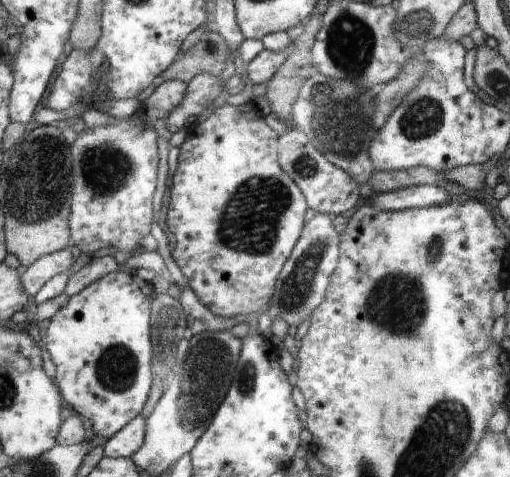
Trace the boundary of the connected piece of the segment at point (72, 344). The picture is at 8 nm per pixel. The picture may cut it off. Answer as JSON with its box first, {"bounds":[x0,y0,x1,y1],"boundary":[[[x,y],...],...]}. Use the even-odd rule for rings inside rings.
{"bounds":[46,270,154,440],"boundary":[[[119,270],[96,280],[84,291],[73,295],[48,321],[46,348],[56,365],[54,382],[61,388],[66,405],[81,418],[92,423],[95,435],[106,440],[125,429],[143,412],[149,398],[153,375],[151,372],[152,342],[150,339],[150,302],[154,286],[132,272]]]}

